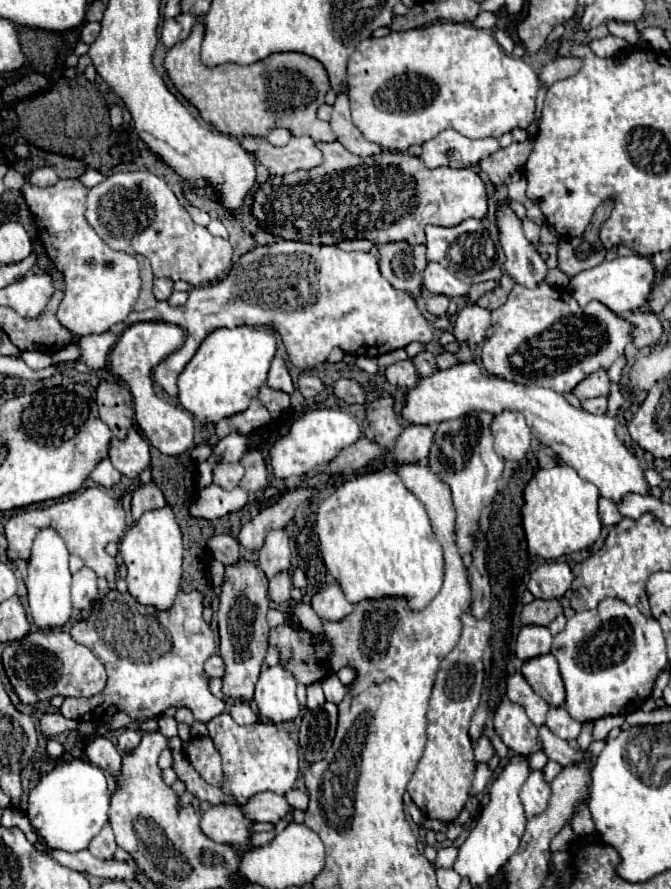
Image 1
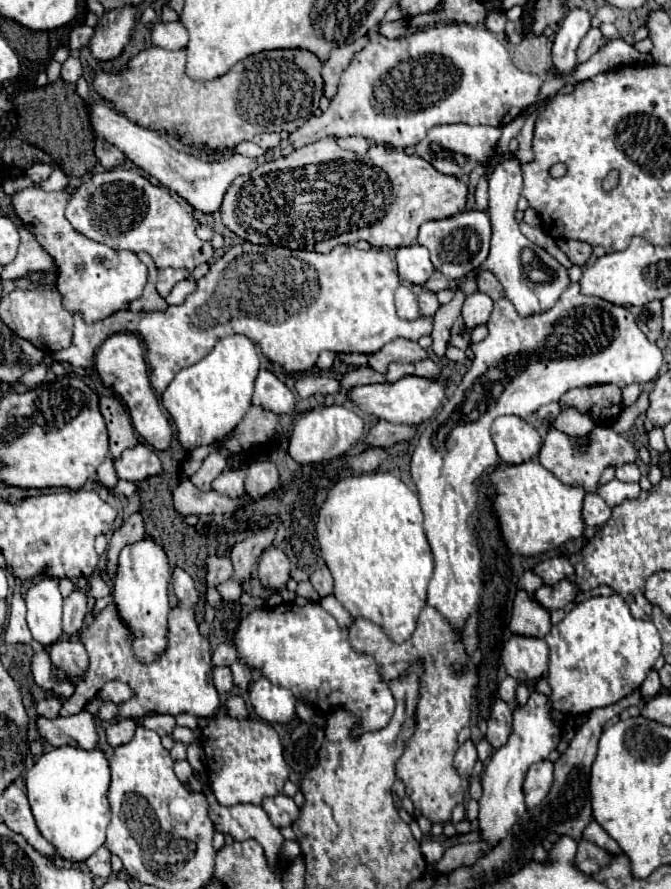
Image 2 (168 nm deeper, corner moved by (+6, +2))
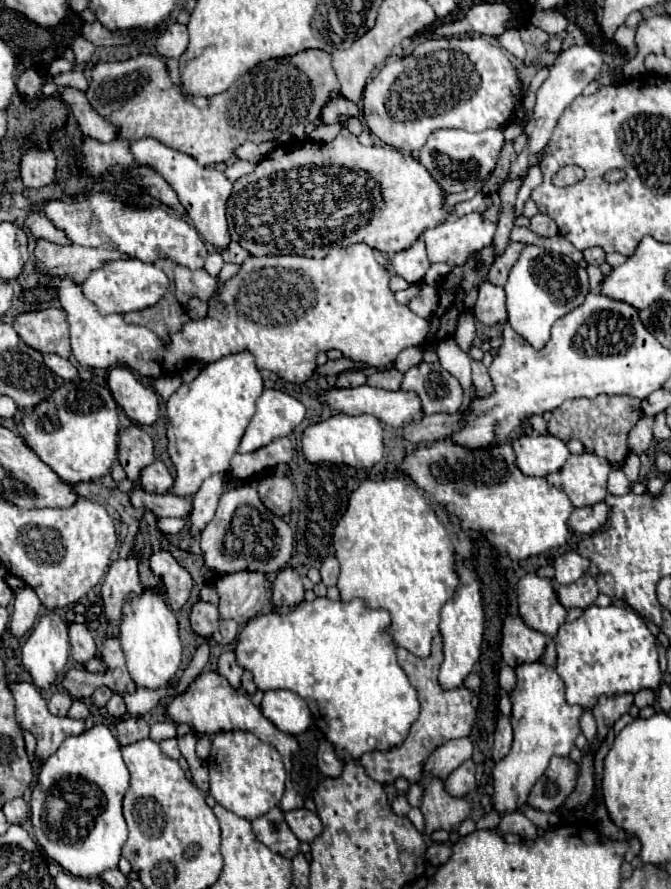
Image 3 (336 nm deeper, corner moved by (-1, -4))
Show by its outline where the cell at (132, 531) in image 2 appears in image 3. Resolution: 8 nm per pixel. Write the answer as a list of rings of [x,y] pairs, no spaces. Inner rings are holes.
[[[134,555],[114,561],[102,583],[102,599],[112,625],[120,623],[120,609],[122,609],[124,597],[130,591],[136,591],[136,593],[142,591],[142,583],[138,575],[138,559]]]

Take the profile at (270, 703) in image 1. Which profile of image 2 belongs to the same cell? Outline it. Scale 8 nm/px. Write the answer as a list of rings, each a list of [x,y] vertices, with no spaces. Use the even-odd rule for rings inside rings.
[[[261,677],[249,691],[255,713],[267,723],[289,723],[295,717],[297,699],[289,689],[275,687],[269,679]]]

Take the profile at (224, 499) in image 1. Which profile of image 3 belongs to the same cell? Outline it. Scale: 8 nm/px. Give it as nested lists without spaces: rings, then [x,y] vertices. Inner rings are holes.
[[[158,519],[158,529],[170,533],[170,535],[180,535],[182,531],[188,529],[188,521],[186,519]]]

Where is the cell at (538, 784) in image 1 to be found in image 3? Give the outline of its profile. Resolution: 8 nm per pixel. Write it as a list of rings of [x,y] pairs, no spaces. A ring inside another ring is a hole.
[[[552,757],[546,773],[532,787],[528,805],[546,813],[556,811],[564,803],[564,799],[572,793],[576,773],[578,765],[570,757]]]

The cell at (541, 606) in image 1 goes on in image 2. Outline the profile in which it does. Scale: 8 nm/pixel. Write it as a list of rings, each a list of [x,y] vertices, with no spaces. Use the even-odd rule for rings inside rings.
[[[559,581],[555,585],[543,585],[541,589],[535,591],[537,601],[541,601],[541,605],[545,605],[545,609],[555,611],[555,609],[563,609],[567,603],[571,603],[579,593],[579,587],[573,581]]]

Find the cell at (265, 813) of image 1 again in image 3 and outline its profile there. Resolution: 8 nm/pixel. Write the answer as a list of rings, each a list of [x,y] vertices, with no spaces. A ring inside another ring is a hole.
[[[292,809],[292,811],[284,811],[284,819],[288,823],[288,827],[292,829],[292,833],[306,843],[312,843],[320,833],[322,833],[322,823],[316,817],[316,813],[308,811],[308,809]]]

